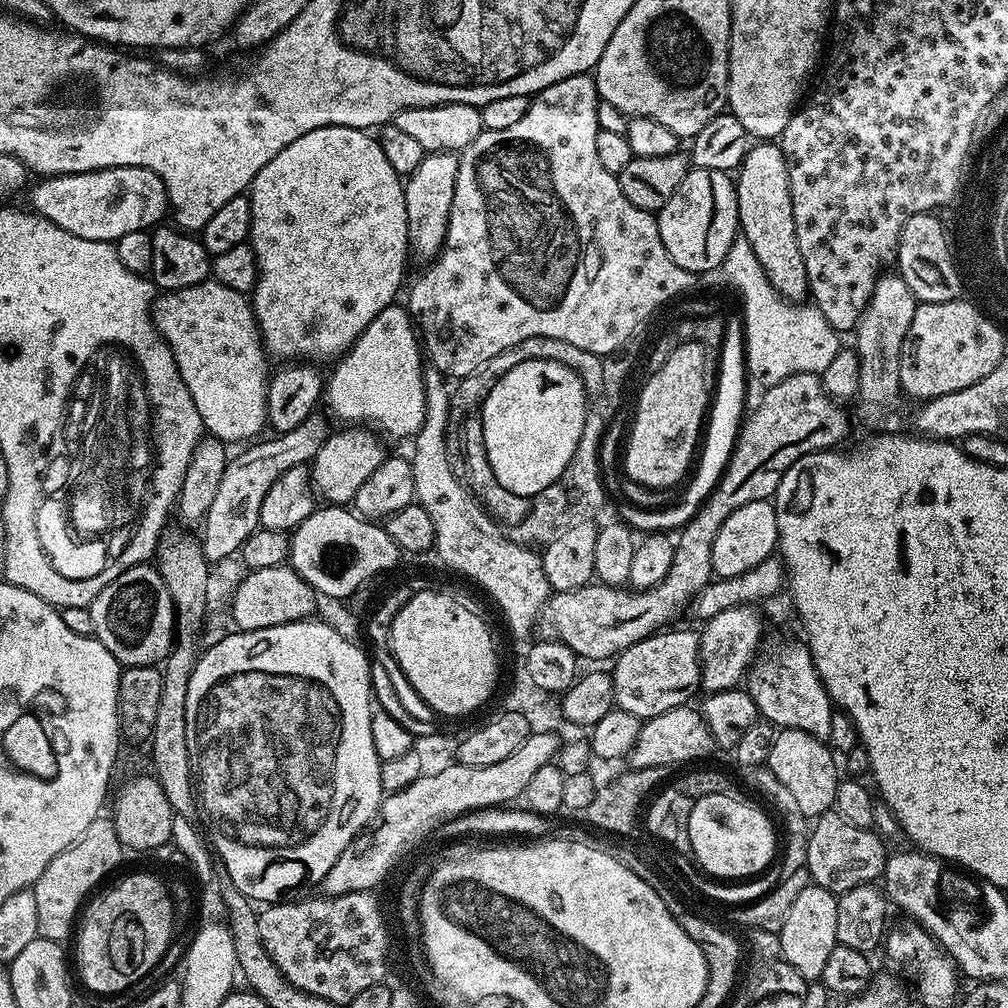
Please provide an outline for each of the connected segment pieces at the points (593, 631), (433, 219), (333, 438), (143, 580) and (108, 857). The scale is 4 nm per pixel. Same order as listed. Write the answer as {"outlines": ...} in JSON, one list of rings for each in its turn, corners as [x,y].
{"outlines":[[[[798,373],[786,378],[777,384],[767,385],[763,403],[757,409],[749,411],[742,427],[739,429],[739,436],[736,439],[735,448],[725,467],[719,484],[705,498],[700,508],[685,522],[679,529],[680,537],[675,537],[676,553],[674,562],[670,566],[670,574],[658,586],[643,590],[633,590],[631,587],[612,588],[609,584],[593,582],[582,586],[578,590],[569,592],[552,592],[548,601],[540,607],[538,617],[538,633],[541,640],[557,640],[570,650],[574,650],[577,657],[588,660],[608,660],[620,655],[634,642],[651,636],[652,633],[667,629],[679,618],[691,605],[692,599],[712,583],[714,573],[712,571],[712,547],[714,546],[714,534],[722,530],[722,522],[730,518],[738,506],[746,506],[746,502],[755,500],[772,500],[776,495],[778,486],[782,482],[784,472],[798,458],[802,458],[811,452],[823,452],[837,447],[836,444],[848,432],[848,416],[836,404],[827,388],[824,387],[823,379],[814,373]]],[[[427,153],[421,165],[405,181],[408,245],[415,259],[418,257],[424,260],[423,262],[430,262],[439,255],[444,246],[450,206],[454,200],[458,164],[459,157],[455,153]]],[[[348,426],[345,432],[333,431],[310,464],[310,479],[315,493],[334,506],[348,506],[355,501],[362,482],[382,466],[385,441],[364,426]]],[[[151,563],[138,564],[127,569],[120,577],[115,578],[110,586],[106,586],[100,594],[92,599],[90,607],[94,618],[96,639],[104,643],[106,650],[110,650],[110,654],[114,654],[114,658],[120,661],[121,665],[150,664],[156,666],[172,651],[174,607],[168,587],[165,586],[159,571]]],[[[106,816],[95,819],[78,842],[58,854],[32,887],[37,903],[39,937],[67,941],[66,938],[69,939],[73,933],[83,902],[89,897],[88,892],[121,862],[124,855],[126,852],[118,838],[117,828]]]]}

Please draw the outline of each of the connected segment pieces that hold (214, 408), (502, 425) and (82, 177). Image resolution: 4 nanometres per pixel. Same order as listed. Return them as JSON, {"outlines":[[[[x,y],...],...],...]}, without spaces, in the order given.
{"outlines":[[[[209,278],[200,284],[179,288],[176,292],[164,292],[152,306],[152,321],[156,323],[161,338],[172,347],[178,372],[201,415],[203,431],[225,442],[255,441],[268,424],[266,394],[270,367],[267,364],[269,361],[266,359],[264,341],[260,338],[260,327],[252,313],[251,299],[245,293],[230,290],[230,286],[222,286]]],[[[520,360],[513,368],[505,367],[502,378],[483,400],[483,410],[485,452],[495,477],[514,494],[531,498],[555,482],[566,470],[570,458],[574,458],[590,404],[583,378],[570,365],[560,360]]],[[[138,166],[49,176],[37,181],[32,188],[31,211],[78,238],[115,242],[122,238],[122,234],[155,229],[163,221],[160,219],[170,212],[162,178],[158,178],[154,170]]]]}

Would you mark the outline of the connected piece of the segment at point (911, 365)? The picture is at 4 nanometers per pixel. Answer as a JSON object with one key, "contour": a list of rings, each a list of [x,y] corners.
{"contour":[[[967,298],[942,302],[941,304],[917,303],[910,330],[906,333],[901,350],[901,380],[903,395],[913,396],[916,402],[927,402],[942,394],[954,394],[966,386],[974,386],[1006,355],[1004,332],[973,301]]]}

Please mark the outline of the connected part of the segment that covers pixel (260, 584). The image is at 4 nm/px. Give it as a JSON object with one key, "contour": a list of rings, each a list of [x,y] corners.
{"contour":[[[287,563],[269,568],[253,568],[232,596],[232,620],[241,632],[253,632],[270,626],[282,626],[313,615],[318,593]]]}

